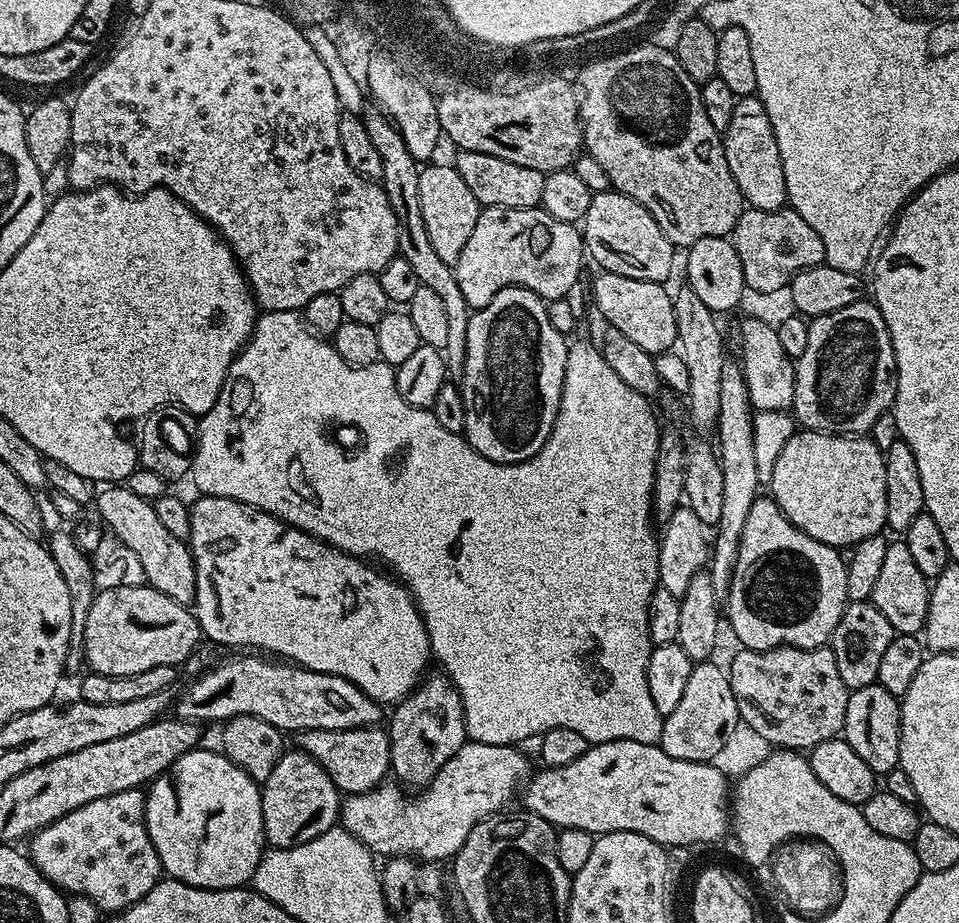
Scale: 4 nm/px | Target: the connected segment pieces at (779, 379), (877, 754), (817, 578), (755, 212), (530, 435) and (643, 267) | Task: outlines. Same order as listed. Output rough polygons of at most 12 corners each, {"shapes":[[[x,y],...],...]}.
{"shapes":[[[744,320],[738,363],[756,412],[788,412],[796,366],[775,327]],[[848,693],[842,739],[877,774],[900,763],[900,700]],[[771,495],[742,526],[726,624],[743,647],[822,648],[845,557]],[[791,206],[745,207],[730,233],[749,293],[824,263]],[[504,288],[468,348],[462,435],[499,464],[550,438],[569,341]],[[595,193],[582,221],[603,271],[655,284],[674,245],[650,210]]]}

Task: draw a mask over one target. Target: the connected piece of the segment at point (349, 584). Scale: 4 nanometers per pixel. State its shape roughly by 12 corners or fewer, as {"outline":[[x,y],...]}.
{"outline":[[190,508],[195,618],[216,644],[420,683],[412,593],[260,508]]}

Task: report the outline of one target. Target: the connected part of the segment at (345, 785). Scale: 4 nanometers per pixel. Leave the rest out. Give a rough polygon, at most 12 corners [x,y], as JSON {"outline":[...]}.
{"outline":[[383,727],[306,730],[299,747],[341,793],[390,772]]}

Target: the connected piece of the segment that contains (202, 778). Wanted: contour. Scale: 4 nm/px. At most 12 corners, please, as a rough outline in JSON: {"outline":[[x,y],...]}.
{"outline":[[197,746],[152,780],[161,869],[242,888],[266,851],[261,785]]}

